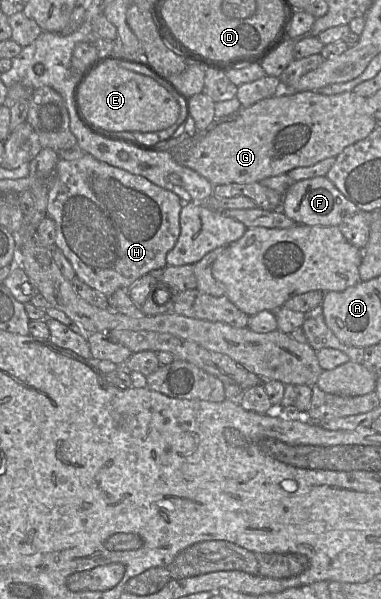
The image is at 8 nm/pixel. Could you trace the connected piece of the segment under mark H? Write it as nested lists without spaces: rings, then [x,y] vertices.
[[[85,154],[74,160],[58,159],[52,186],[48,193],[47,216],[51,217],[56,225],[55,245],[69,260],[76,276],[97,292],[109,296],[119,288],[129,288],[136,280],[152,270],[164,269],[167,266],[166,255],[175,246],[180,234],[180,212],[183,205],[184,202],[181,198],[172,191],[157,186],[143,176],[129,173],[124,169],[100,161],[90,154]]]

